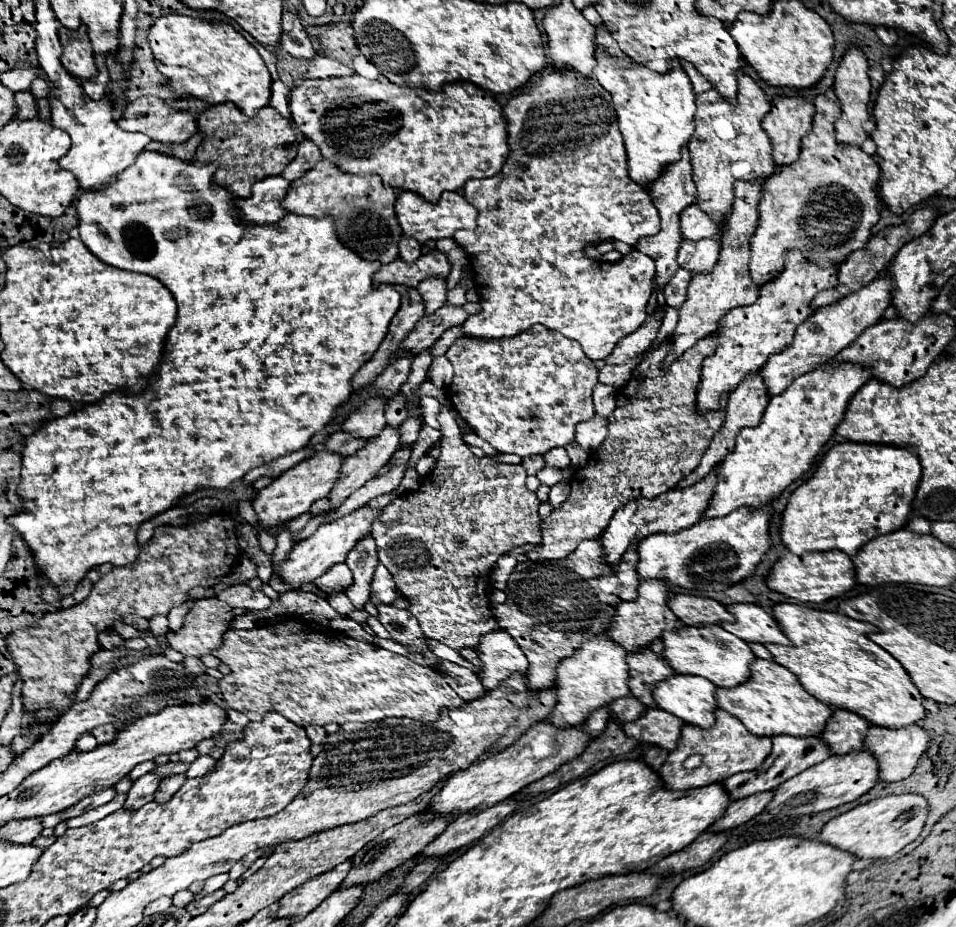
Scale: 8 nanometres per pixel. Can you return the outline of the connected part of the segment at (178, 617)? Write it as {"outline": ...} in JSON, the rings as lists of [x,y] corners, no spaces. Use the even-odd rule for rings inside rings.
{"outline":[[[187,600],[169,612],[169,632],[177,632],[183,626],[183,618],[193,604],[195,604],[195,600]]]}

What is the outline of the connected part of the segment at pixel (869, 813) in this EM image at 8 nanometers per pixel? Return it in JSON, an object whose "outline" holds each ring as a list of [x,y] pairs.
{"outline":[[[921,794],[875,798],[867,804],[859,804],[853,810],[829,820],[823,826],[819,840],[833,844],[841,850],[849,850],[857,858],[889,858],[921,834],[927,822],[927,814],[929,814],[929,806]]]}

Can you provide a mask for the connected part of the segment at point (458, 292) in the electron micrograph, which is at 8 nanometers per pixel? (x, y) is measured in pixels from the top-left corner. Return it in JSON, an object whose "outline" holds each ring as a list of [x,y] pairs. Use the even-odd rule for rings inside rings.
{"outline":[[[457,284],[453,290],[449,290],[449,294],[447,294],[447,304],[459,306],[459,304],[463,304],[463,302],[467,302],[467,300],[465,300],[465,286],[463,286],[463,284]]]}

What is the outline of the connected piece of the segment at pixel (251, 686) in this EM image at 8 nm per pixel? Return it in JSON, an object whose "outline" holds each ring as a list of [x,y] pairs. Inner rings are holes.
{"outline":[[[287,618],[253,630],[229,630],[229,634],[225,634],[225,646],[221,646],[215,656],[231,668],[231,674],[223,676],[219,682],[223,698],[233,710],[243,712],[255,722],[261,722],[267,712],[279,712],[303,728],[309,724],[325,726],[329,722],[377,722],[386,717],[433,722],[443,708],[463,706],[463,700],[433,668],[419,666],[407,656],[387,652],[369,642],[357,642],[345,634],[337,634],[337,630],[329,626],[301,618]]]}

